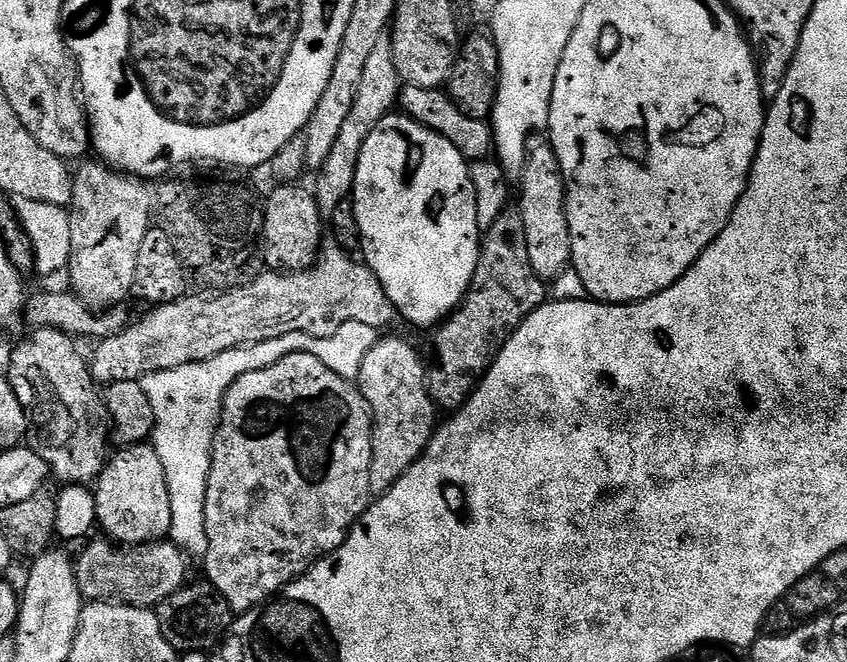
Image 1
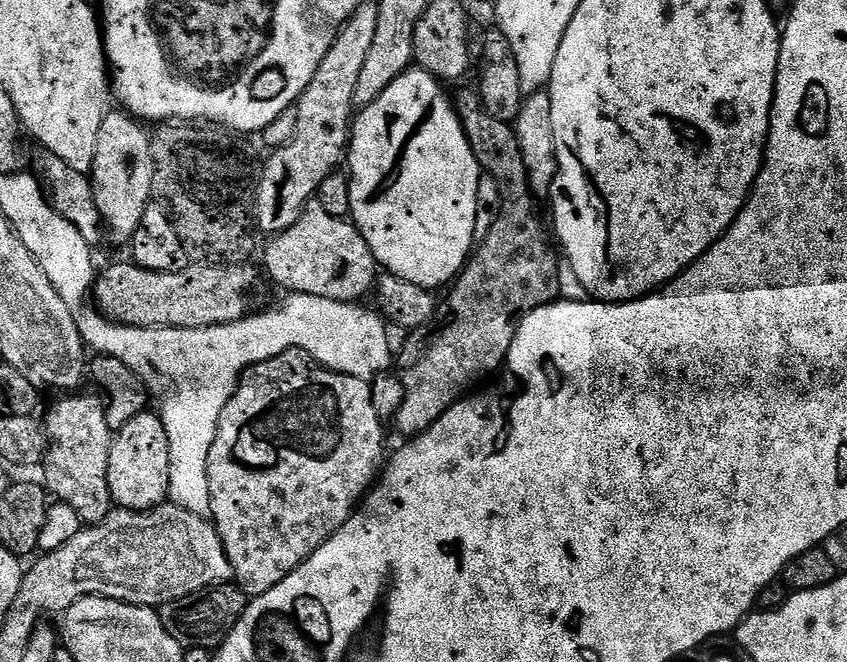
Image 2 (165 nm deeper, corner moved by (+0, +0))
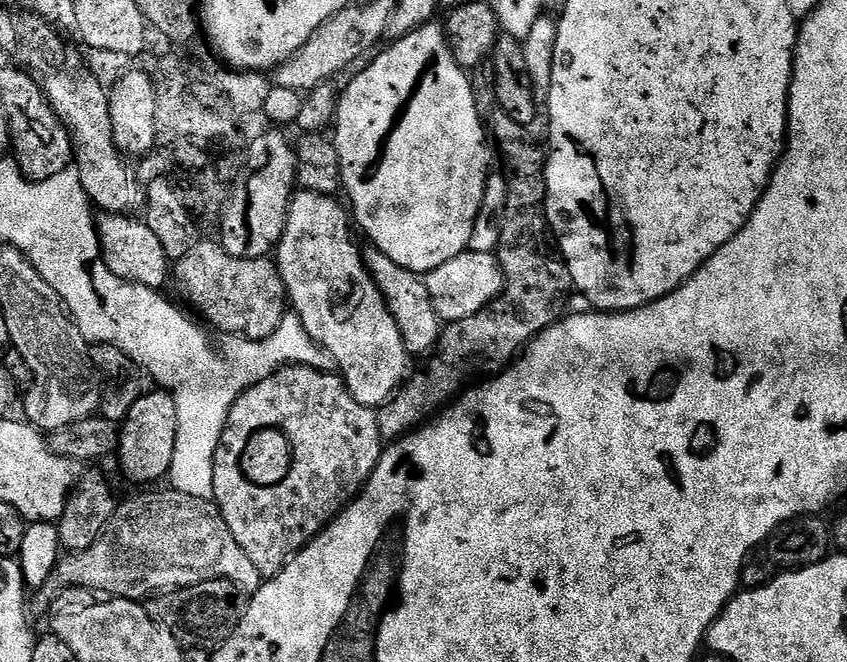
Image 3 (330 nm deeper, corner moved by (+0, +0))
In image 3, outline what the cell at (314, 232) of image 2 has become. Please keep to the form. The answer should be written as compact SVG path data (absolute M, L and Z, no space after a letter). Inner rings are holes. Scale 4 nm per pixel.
M374 247L367 249L366 263L369 275L372 276L381 295L388 302L388 309L392 312L394 322L398 322L398 330L404 339L409 357L427 357L440 340L442 321L430 302L428 287L425 286L423 279L417 273L390 262L390 258L386 258L386 254L382 254Z

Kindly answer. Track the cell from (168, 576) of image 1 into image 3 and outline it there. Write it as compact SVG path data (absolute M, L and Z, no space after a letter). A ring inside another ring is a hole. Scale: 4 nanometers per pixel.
M148 490L145 496L136 496L133 500L128 500L117 507L116 512L112 516L112 521L108 524L108 529L104 531L96 539L94 546L88 548L84 552L74 552L65 555L63 559L57 563L55 570L52 572L52 577L43 588L35 593L36 604L40 608L47 609L51 601L55 600L61 592L69 588L86 588L89 593L103 594L108 598L119 598L121 600L135 600L137 602L147 601L147 596L160 596L170 592L180 592L183 588L190 586L198 586L202 582L210 582L211 580L229 580L234 582L234 586L240 589L241 593L251 594L257 592L262 583L262 577L258 574L254 564L250 562L250 558L246 558L246 554L242 551L242 546L238 546L238 542L234 542L234 534L230 534L230 526L226 526L226 522L222 518L220 511L216 509L215 503L212 500L199 500L198 498L190 498L181 492L165 490L165 492L152 492L156 490Z

